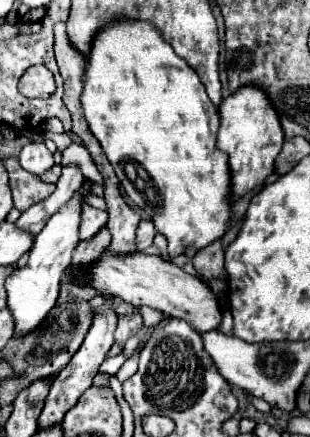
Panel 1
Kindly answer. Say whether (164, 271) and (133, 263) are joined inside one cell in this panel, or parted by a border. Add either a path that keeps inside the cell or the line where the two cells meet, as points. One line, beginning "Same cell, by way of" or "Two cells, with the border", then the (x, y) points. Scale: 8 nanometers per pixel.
Same cell, by way of (149, 265)

